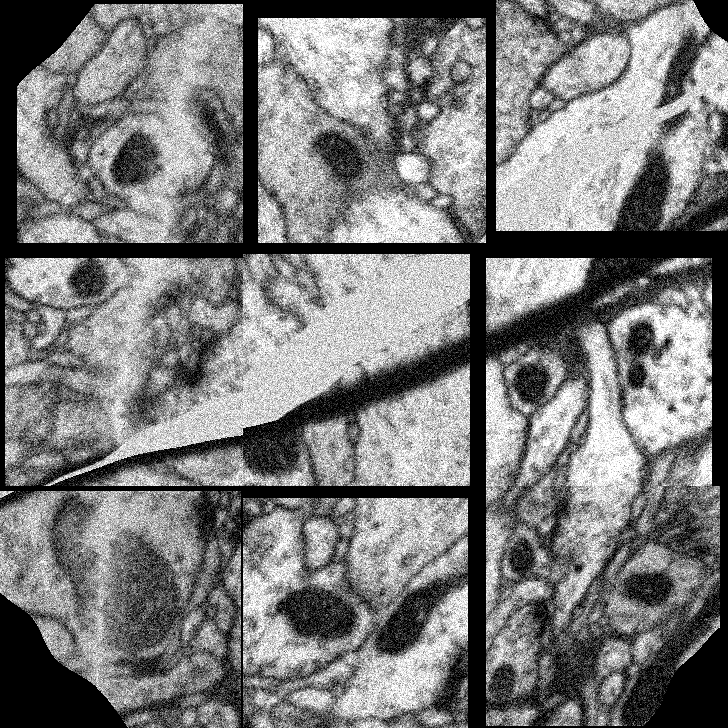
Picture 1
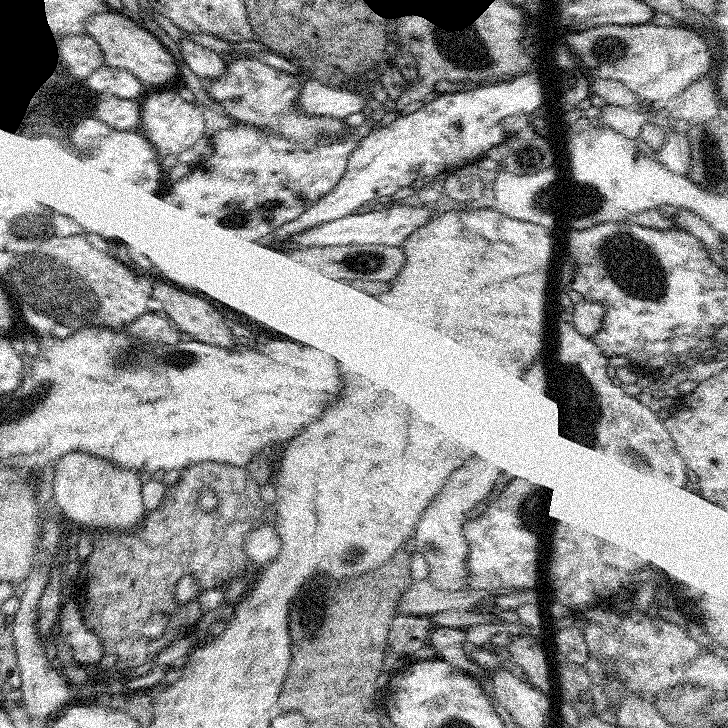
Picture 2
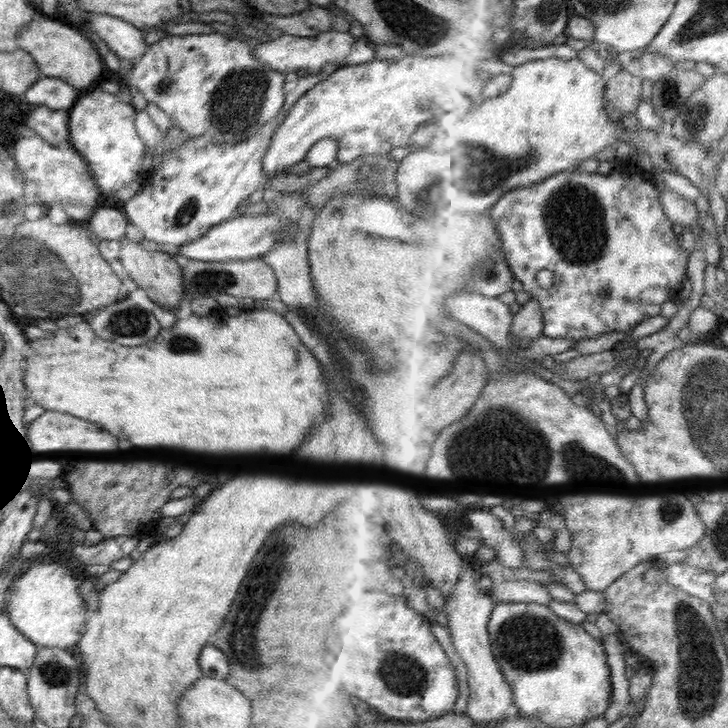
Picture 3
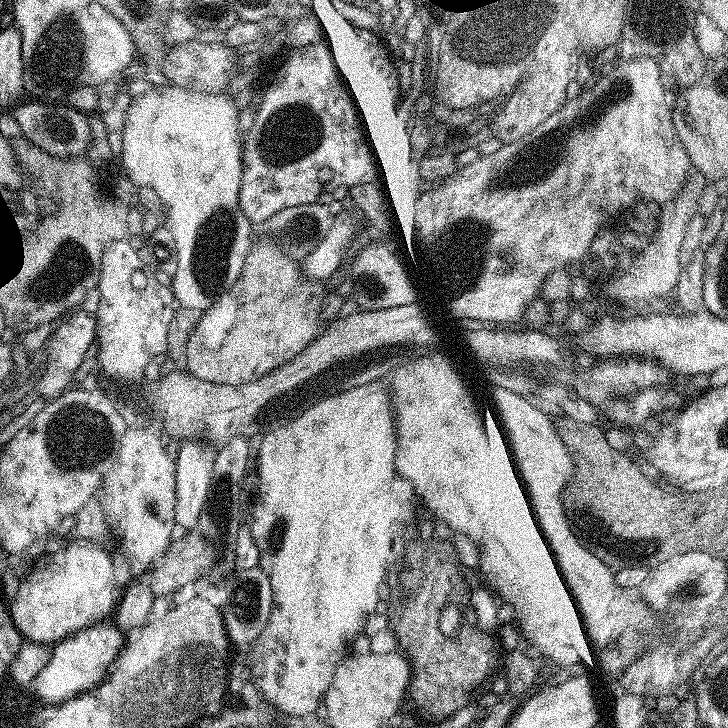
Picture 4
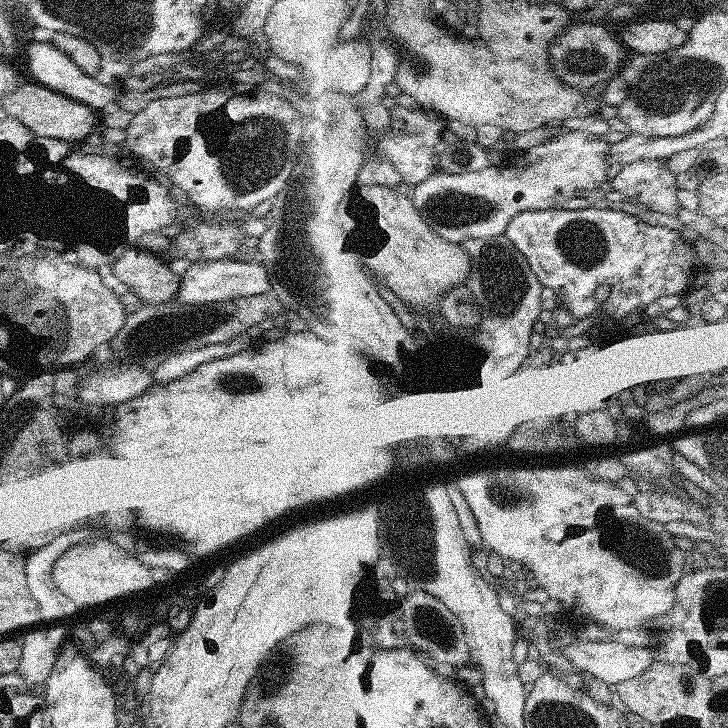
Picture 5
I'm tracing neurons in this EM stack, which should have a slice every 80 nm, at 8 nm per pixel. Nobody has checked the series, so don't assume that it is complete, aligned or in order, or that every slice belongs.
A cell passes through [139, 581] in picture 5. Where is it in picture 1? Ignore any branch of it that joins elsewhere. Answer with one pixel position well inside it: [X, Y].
[593, 64]

